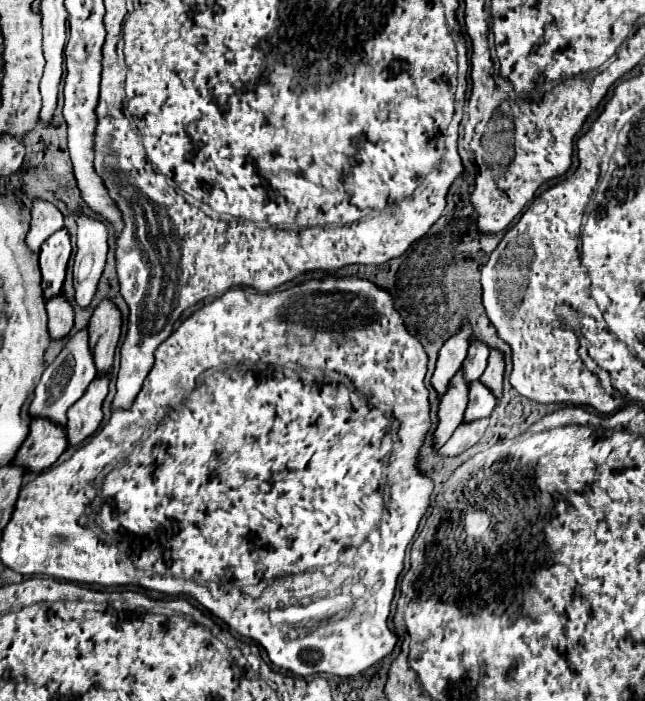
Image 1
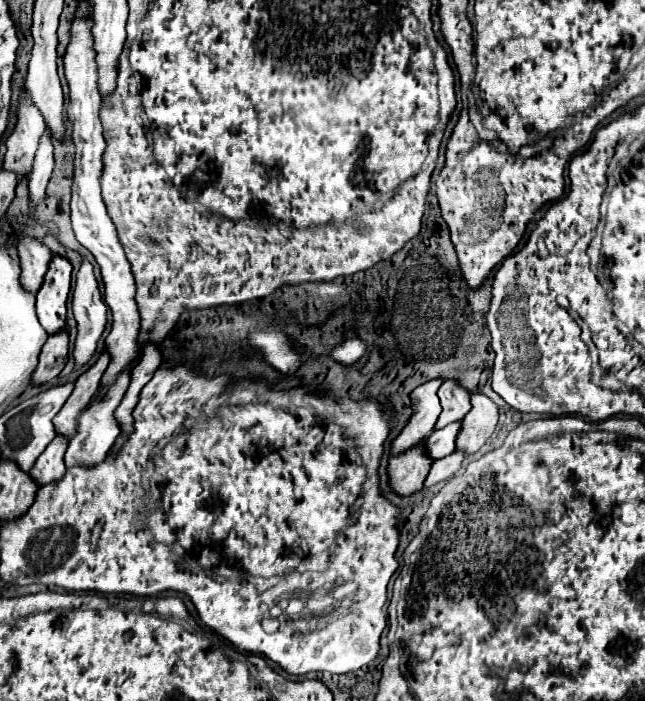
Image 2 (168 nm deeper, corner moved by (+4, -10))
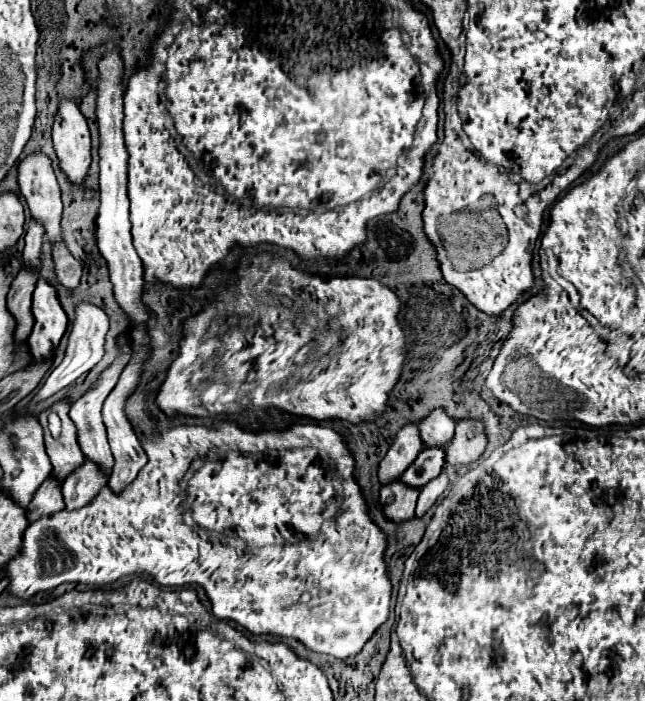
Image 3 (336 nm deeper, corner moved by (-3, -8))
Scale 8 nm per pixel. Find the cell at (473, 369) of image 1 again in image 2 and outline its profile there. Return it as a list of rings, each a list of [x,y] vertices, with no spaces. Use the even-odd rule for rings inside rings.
[[[446,380],[440,388],[438,388],[438,398],[442,404],[442,412],[434,424],[434,430],[440,430],[452,422],[462,420],[468,414],[470,408],[470,394],[466,394],[466,390],[462,386],[458,386],[454,380]]]

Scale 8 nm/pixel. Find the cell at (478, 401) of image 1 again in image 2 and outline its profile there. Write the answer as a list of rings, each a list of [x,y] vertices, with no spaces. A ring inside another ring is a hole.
[[[460,422],[458,424],[448,424],[442,430],[434,430],[424,438],[424,450],[430,456],[430,460],[440,460],[440,458],[454,452],[456,428],[460,428]]]

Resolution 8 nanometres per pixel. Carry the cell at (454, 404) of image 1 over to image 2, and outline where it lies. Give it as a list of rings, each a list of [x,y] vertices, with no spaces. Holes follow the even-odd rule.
[[[424,444],[410,448],[408,452],[390,458],[388,462],[388,484],[398,496],[416,494],[428,476],[430,464],[424,454]]]

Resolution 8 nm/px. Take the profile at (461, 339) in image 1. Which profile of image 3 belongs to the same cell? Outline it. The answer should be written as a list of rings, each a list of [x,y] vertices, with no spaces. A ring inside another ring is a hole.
[[[411,422],[405,424],[397,432],[389,452],[379,464],[379,480],[383,484],[397,480],[421,450],[423,450],[423,440],[419,438],[419,424],[411,424]]]

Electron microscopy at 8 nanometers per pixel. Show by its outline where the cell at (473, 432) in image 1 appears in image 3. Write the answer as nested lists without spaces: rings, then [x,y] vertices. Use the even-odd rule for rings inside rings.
[[[441,472],[437,478],[433,478],[431,482],[427,482],[427,486],[421,488],[415,516],[423,516],[423,514],[433,506],[433,502],[435,502],[435,500],[445,492],[447,484],[449,484],[449,478],[447,478],[445,472]]]

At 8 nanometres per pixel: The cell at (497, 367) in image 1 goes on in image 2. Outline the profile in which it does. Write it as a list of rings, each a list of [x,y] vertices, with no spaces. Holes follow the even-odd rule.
[[[472,392],[472,410],[464,416],[456,436],[456,450],[464,454],[478,452],[492,436],[498,424],[498,406],[484,394]]]

